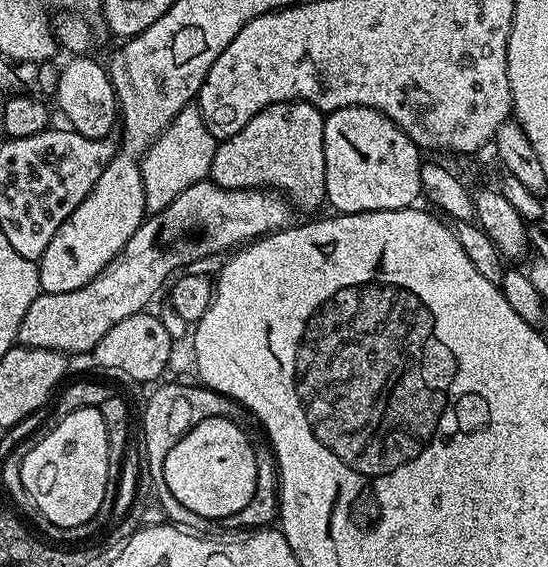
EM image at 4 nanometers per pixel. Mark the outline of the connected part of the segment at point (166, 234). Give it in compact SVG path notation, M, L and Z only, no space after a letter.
M210 179L193 183L164 210L150 214L141 223L141 227L133 231L133 239L129 239L121 252L92 281L85 283L85 287L77 287L77 291L64 293L40 292L39 297L33 299L29 311L25 311L25 319L21 319L18 344L52 349L64 355L90 354L106 333L117 327L117 323L121 323L121 319L129 319L129 315L144 312L150 306L147 304L162 289L164 292L173 275L194 266L191 265L194 261L203 261L214 253L226 254L269 233L278 233L280 229L288 228L293 221L291 212L291 202L284 194L273 189L226 189Z

